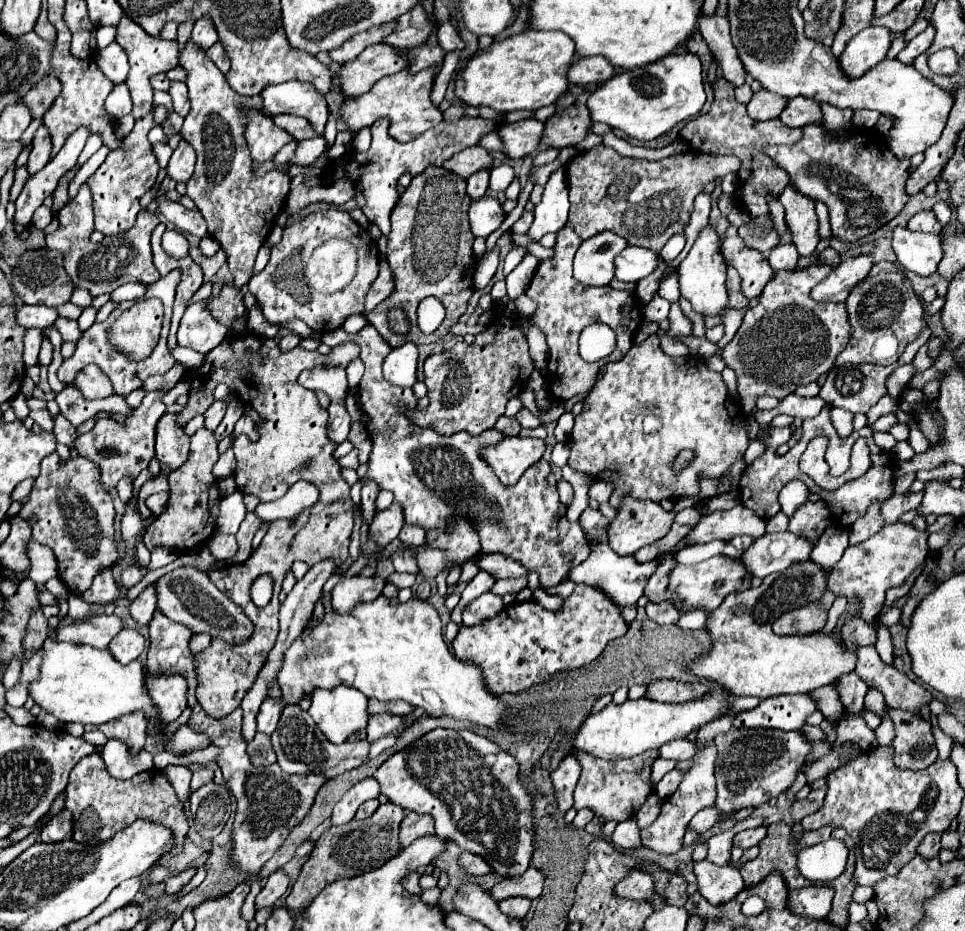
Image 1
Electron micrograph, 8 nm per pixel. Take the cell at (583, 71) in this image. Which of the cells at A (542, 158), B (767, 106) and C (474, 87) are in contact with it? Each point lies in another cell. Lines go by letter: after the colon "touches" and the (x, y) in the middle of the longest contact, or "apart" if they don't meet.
A: apart
B: apart
C: touches (567, 70)

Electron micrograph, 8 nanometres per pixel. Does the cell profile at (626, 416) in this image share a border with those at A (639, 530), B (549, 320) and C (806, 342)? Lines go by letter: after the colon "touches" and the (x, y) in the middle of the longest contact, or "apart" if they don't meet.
A: touches (637, 499)
B: touches (618, 359)
C: touches (742, 409)

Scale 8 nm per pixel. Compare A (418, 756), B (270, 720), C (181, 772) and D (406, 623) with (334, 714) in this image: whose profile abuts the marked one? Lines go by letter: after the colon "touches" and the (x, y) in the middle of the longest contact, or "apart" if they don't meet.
A: apart
B: apart
C: apart
D: touches (338, 685)

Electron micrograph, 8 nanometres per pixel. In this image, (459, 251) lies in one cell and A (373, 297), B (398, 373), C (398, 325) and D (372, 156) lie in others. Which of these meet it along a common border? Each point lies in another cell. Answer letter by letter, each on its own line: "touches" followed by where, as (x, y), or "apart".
A: touches (392, 289)
B: touches (406, 342)
C: touches (406, 316)
D: touches (390, 214)

